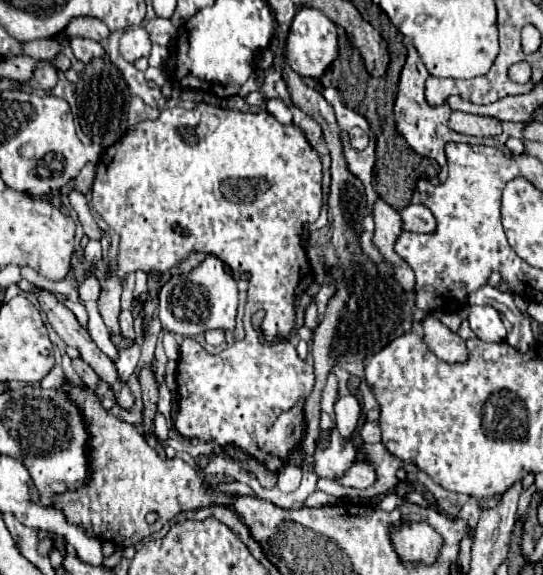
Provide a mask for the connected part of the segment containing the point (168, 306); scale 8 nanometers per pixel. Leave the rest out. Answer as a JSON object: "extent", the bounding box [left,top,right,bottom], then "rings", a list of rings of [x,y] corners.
{"extent":[159,255,237,337],"rings":[[[207,255],[205,261],[197,265],[191,273],[171,277],[159,291],[159,319],[163,329],[171,333],[193,337],[209,329],[231,331],[235,327],[235,313],[237,283],[225,271],[223,261],[215,255]]]}

